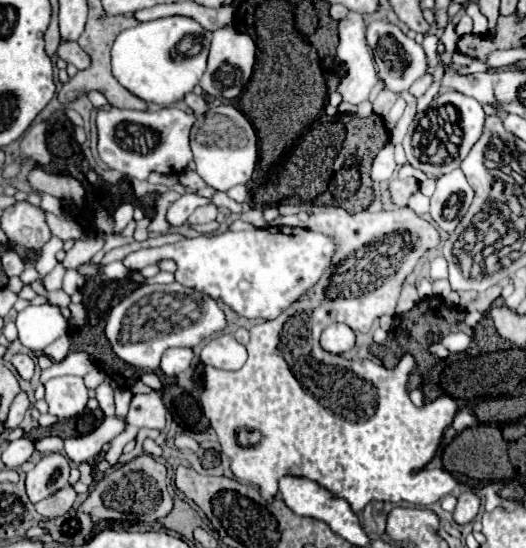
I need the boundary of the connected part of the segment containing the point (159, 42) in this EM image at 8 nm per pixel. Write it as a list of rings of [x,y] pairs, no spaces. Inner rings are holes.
[[[171,16],[171,18],[141,22],[135,28],[123,30],[117,36],[117,40],[111,48],[113,76],[117,78],[117,82],[123,88],[127,88],[131,94],[139,96],[145,102],[153,102],[153,104],[159,104],[159,106],[175,104],[175,102],[183,100],[183,96],[189,94],[199,84],[199,78],[205,72],[209,42],[211,42],[211,32],[205,32],[195,20],[189,20],[185,16]],[[187,34],[199,36],[203,50],[197,56],[183,58],[183,60],[175,62],[171,58],[171,50]]]

